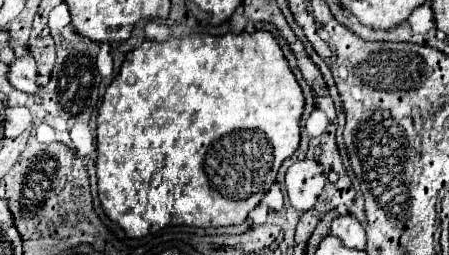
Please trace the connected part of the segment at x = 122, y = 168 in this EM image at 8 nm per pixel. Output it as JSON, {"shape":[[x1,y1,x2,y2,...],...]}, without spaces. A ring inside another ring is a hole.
{"shape":[[256,30,252,34,242,32,234,34,228,32,224,36,210,36,210,34,190,34,186,38,170,38,166,42,144,40,140,48,126,54,126,60,120,68,120,74,112,80,106,88,104,102,98,112,98,136,96,136,96,174,98,174,98,196,102,202,104,212,110,220,118,222,128,236,144,238,164,226,230,226,242,224,250,210,254,210,262,196,270,190,276,182,276,174,280,164,290,158,298,144,300,144,300,118,304,112,304,94,300,84,296,82,294,72,288,66,288,60,278,46,278,40,268,30]]}

